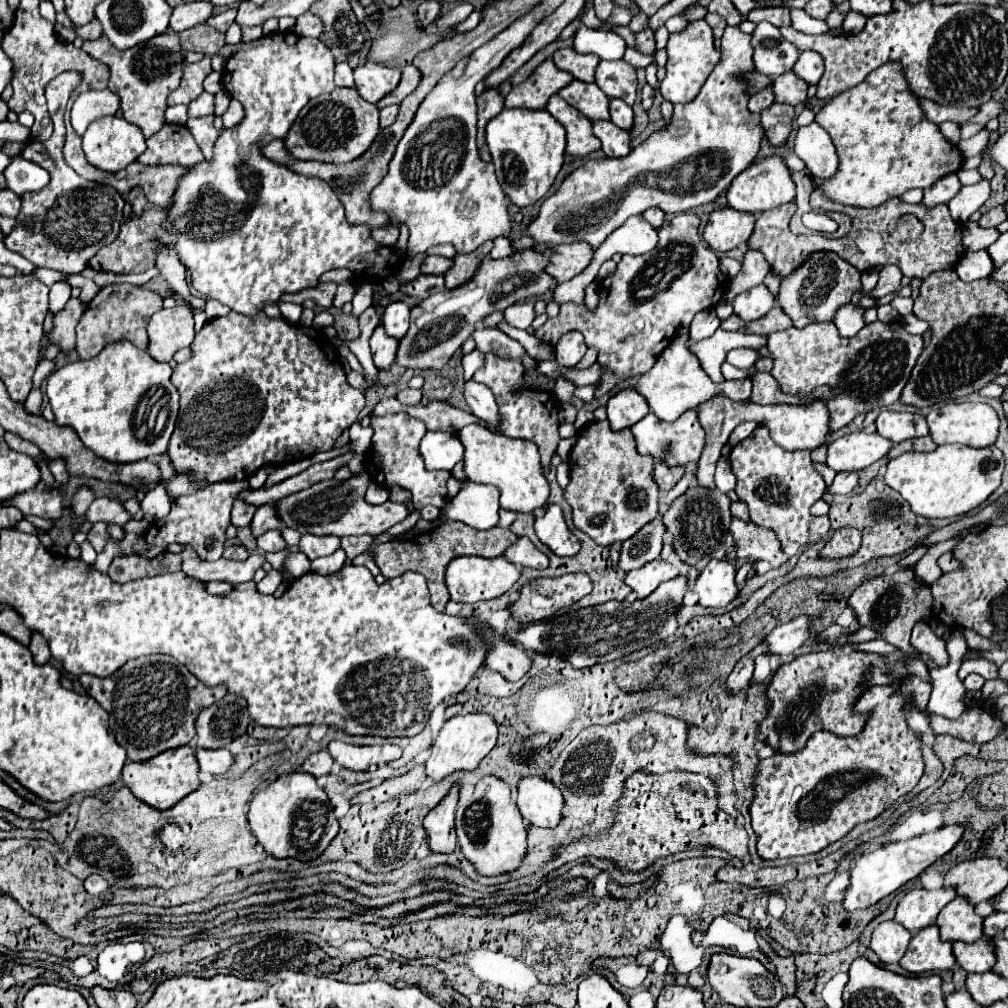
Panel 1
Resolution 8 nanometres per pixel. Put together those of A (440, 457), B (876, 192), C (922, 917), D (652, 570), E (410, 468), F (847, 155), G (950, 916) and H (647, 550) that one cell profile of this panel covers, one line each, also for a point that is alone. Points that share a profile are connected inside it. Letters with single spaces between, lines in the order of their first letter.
A
B F
C
D
E
G
H

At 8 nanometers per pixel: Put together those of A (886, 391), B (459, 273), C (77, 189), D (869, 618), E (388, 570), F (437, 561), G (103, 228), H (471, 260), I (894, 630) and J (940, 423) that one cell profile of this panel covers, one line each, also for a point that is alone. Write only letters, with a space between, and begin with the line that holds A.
A
B H
C G
D I
E F
J

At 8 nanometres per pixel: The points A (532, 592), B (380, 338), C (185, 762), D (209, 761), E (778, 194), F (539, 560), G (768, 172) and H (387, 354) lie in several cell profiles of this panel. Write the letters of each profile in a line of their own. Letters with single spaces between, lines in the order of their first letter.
A
B H
C
D
E G
F

